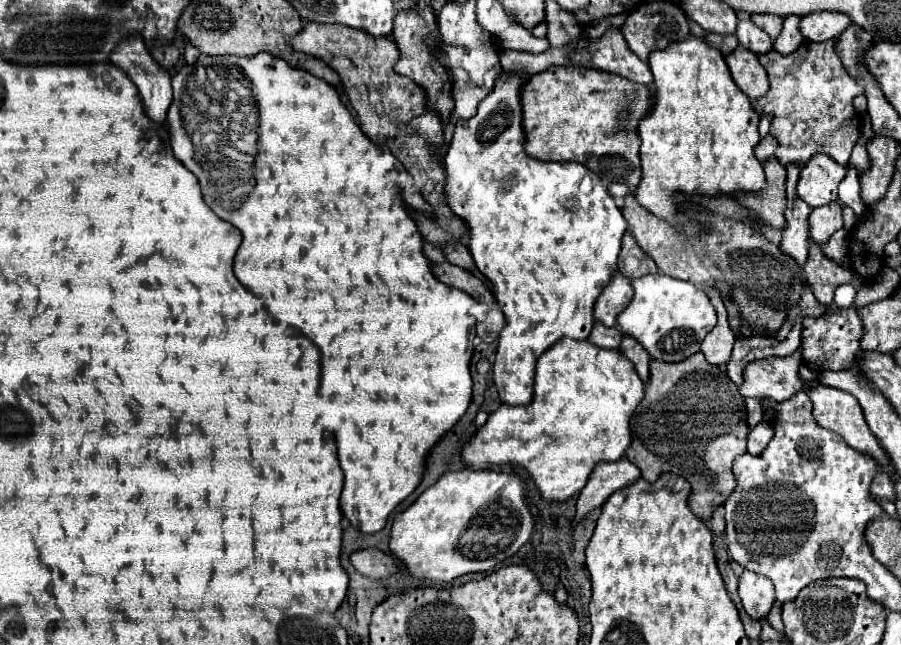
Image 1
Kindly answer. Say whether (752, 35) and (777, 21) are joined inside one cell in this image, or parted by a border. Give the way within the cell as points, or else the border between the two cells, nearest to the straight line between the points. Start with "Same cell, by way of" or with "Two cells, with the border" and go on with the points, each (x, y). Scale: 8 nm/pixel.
Two cells, with the border (751, 21), (753, 21), (757, 26), (759, 26), (761, 30), (764, 30), (774, 41)

